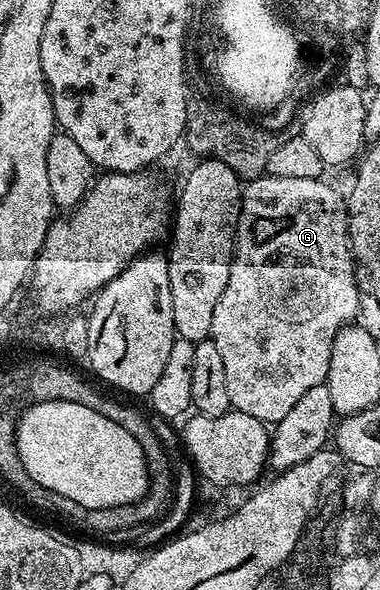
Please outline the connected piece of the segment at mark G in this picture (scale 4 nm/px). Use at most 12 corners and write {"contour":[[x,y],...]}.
{"contour":[[243,186],[211,341],[266,424],[322,385],[361,292],[343,194]]}

